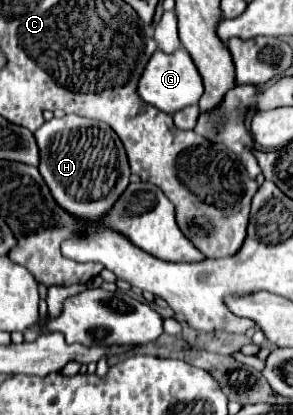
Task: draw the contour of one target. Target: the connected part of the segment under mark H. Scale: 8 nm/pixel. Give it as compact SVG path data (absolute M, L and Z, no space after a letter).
M65 115L45 121L35 133L41 149L39 171L53 191L55 201L69 213L85 219L97 219L117 201L129 185L129 163L121 139L101 121Z

